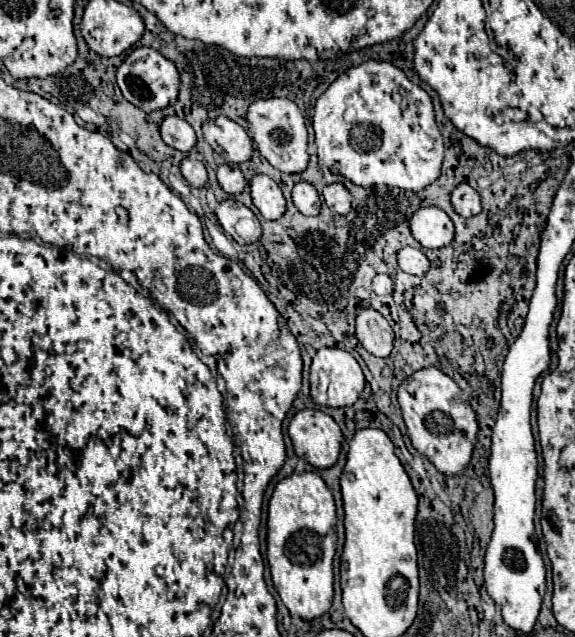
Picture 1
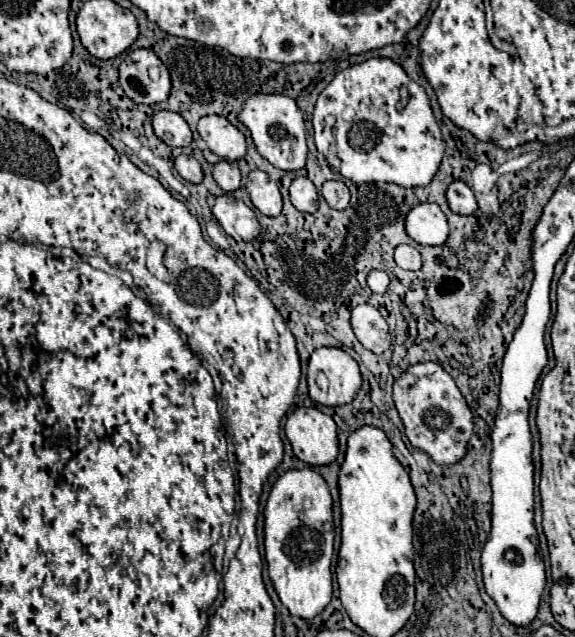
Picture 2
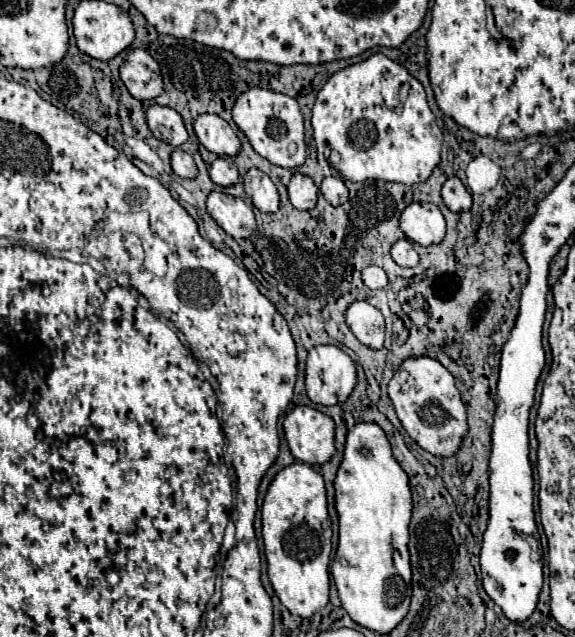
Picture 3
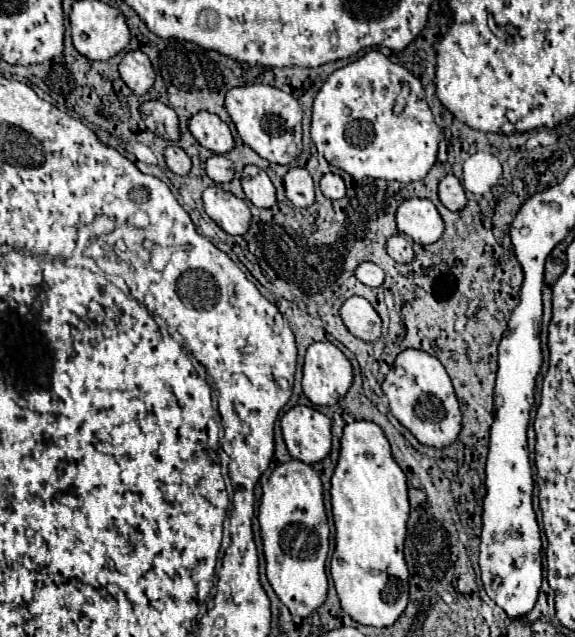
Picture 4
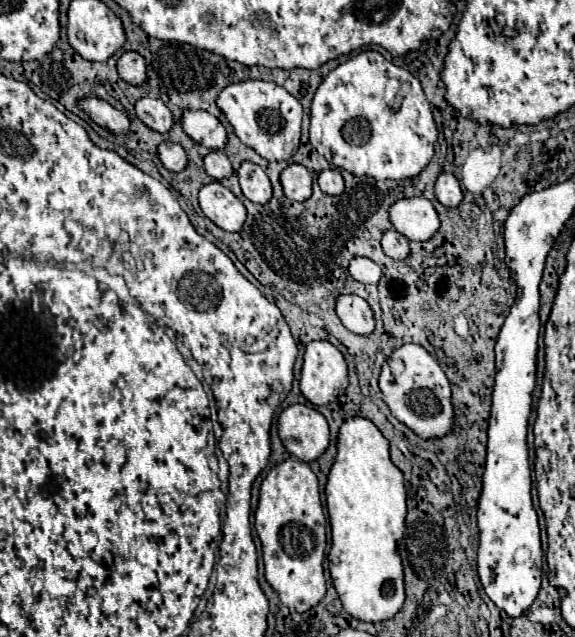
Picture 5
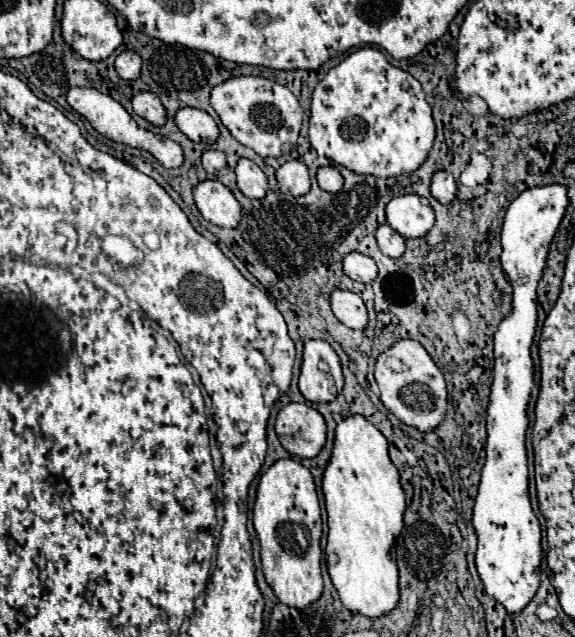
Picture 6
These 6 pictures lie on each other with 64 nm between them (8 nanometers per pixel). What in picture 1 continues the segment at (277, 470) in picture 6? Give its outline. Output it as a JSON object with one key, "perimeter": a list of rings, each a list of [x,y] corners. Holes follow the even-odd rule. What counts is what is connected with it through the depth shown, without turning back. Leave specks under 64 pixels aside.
{"perimeter":[[[316,472],[292,474],[278,482],[268,504],[268,562],[272,582],[292,616],[314,620],[326,614],[334,596],[334,554],[336,554],[336,504],[330,488]]]}

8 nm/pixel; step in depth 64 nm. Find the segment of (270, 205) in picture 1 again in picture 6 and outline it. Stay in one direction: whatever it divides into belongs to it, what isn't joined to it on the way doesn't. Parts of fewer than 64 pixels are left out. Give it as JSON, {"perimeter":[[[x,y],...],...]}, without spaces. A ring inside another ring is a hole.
{"perimeter":[[[242,158],[236,166],[236,182],[238,188],[244,192],[248,198],[258,198],[262,200],[268,192],[268,178],[266,174],[248,158]]]}

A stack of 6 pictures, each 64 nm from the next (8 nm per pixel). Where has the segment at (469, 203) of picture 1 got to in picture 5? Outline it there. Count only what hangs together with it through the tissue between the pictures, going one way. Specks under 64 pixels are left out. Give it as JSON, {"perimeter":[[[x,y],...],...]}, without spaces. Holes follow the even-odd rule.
{"perimeter":[[[440,174],[436,180],[436,198],[448,208],[456,208],[462,202],[462,186],[454,174]]]}

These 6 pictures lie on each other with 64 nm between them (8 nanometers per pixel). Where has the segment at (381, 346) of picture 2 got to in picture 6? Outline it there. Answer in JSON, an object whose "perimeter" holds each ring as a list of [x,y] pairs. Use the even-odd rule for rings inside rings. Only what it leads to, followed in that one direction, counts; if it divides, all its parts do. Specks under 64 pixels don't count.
{"perimeter":[[[336,290],[330,296],[334,316],[352,330],[364,330],[368,326],[368,312],[364,300],[354,292]]]}

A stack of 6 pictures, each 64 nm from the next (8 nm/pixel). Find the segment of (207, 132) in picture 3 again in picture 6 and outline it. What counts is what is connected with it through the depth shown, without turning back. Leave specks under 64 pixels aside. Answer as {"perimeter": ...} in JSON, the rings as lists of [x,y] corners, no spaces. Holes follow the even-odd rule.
{"perimeter":[[[180,108],[176,114],[176,124],[192,142],[214,144],[220,136],[216,120],[198,108]]]}

